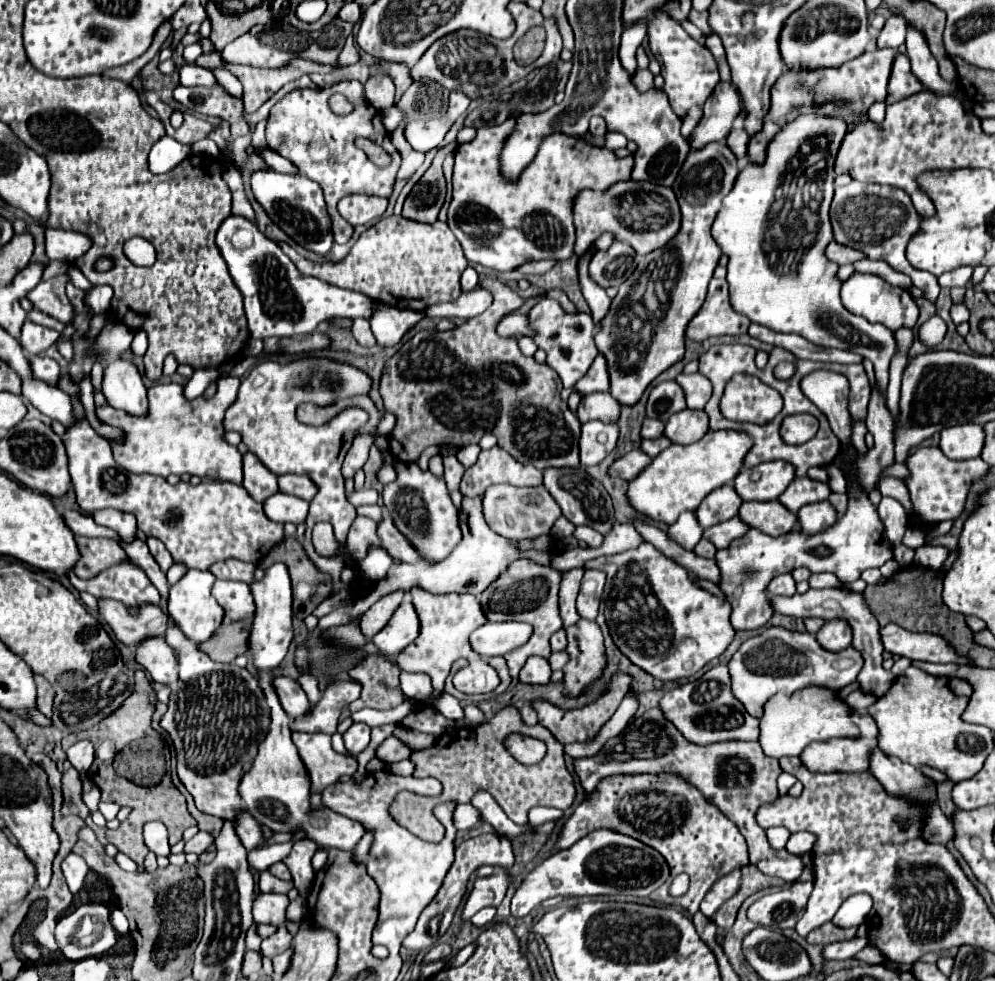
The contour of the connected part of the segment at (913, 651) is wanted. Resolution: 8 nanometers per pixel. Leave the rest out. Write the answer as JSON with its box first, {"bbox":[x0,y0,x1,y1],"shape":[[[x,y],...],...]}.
{"bbox":[880,623,974,665],"shape":[[[896,623],[880,629],[884,649],[908,659],[920,659],[930,663],[954,663],[954,665],[974,665],[970,657],[958,655],[950,643],[934,633],[910,633]]]}

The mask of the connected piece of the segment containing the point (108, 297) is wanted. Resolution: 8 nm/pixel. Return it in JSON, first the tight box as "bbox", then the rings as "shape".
{"bbox":[86,285,112,315],"shape":[[[98,285],[94,287],[90,293],[88,293],[88,299],[86,303],[90,305],[90,309],[96,313],[96,315],[104,315],[108,313],[110,309],[110,301],[112,301],[112,289],[108,285]]]}

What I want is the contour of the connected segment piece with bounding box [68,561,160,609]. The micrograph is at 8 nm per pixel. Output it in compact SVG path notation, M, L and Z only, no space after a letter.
M132 561L108 567L94 579L78 579L74 571L70 571L68 579L76 591L88 591L94 597L110 597L126 603L130 609L142 603L158 605L160 601L158 589L150 583L146 573Z

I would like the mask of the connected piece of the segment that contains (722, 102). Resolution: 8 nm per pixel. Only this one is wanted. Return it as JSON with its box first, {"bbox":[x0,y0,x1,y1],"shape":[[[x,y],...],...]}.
{"bbox":[688,85,742,149],"shape":[[[718,85],[704,105],[702,123],[698,123],[698,131],[694,131],[694,135],[688,139],[690,149],[706,147],[706,143],[714,141],[724,141],[732,131],[740,109],[742,103],[738,91],[732,85]]]}

